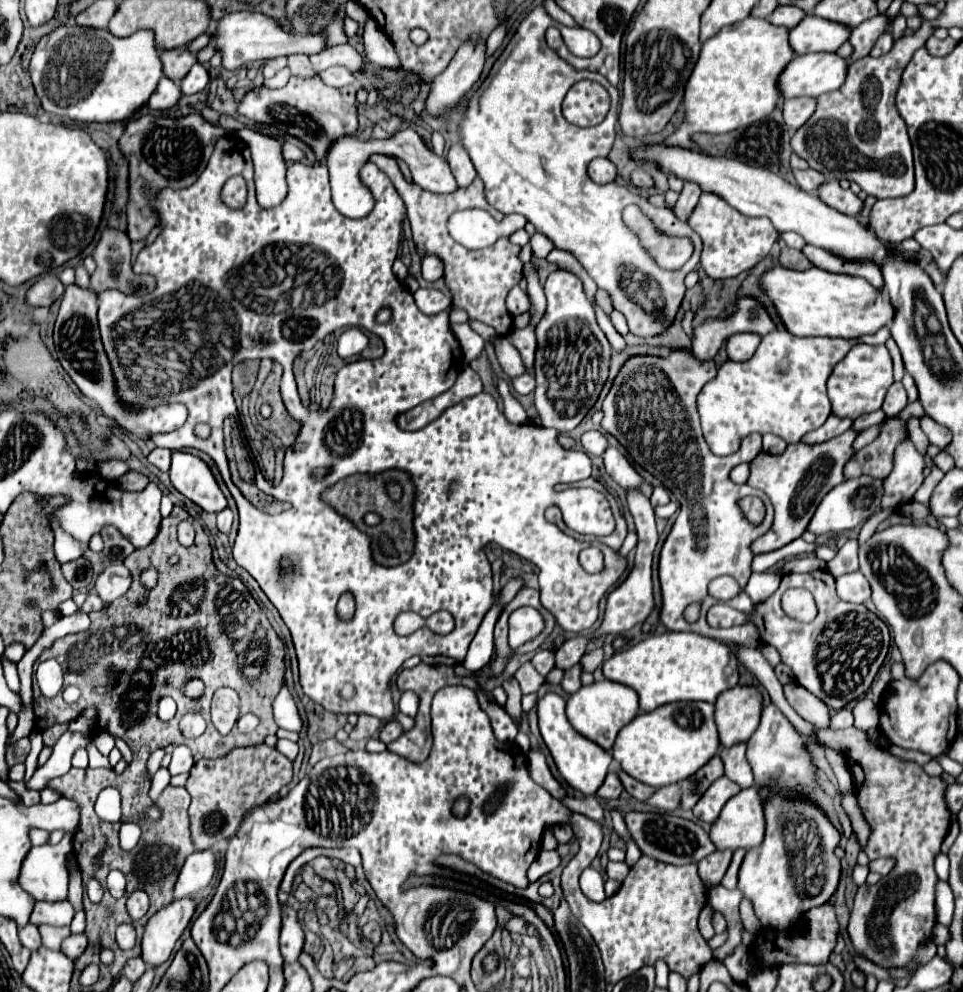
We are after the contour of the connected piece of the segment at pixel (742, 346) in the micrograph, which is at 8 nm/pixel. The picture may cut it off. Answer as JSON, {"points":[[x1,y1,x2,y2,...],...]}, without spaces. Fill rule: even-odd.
{"points":[[735,333,729,337,727,355,733,361,749,361,759,347,761,337,757,333]]}

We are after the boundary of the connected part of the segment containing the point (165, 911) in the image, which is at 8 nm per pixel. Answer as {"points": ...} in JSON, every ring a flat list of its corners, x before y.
{"points":[[191,897,175,899,149,919,149,923,145,925,141,953,147,965,157,967,169,959,177,939,187,929,197,905,199,903]]}

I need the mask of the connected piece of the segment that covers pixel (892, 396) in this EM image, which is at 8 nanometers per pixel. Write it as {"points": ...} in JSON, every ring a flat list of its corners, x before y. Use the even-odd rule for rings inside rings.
{"points":[[893,383,889,387,889,391,887,391,887,397,885,397,885,403,883,403,881,409,885,411,887,417,893,417,899,411,903,411,905,405,907,405,907,393,905,393,903,385,901,383]]}

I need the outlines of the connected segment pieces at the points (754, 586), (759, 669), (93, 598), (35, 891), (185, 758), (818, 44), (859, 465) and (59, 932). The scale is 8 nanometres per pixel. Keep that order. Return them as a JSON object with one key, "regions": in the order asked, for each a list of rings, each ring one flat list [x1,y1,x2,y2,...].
{"regions":[[[765,571,765,573,753,573,749,577,749,583,745,587,745,593,757,605,759,601,765,601,767,597,771,597,777,591,779,581,781,581,781,575,779,573,769,573,769,571]],[[737,647,737,659,741,665,745,665,757,679,759,683,769,691,769,697,771,697,771,703,775,703,785,715,787,719,801,731,805,733,809,739,815,741,815,727,811,727,807,721,803,721,793,709,791,705,787,703,785,695,783,695,783,685,777,681,775,673,773,673,773,667,765,661,765,657,761,655,759,649,749,649,749,647]],[[89,591,89,595,87,595,87,599,85,599,85,603,83,603,81,611,89,613,89,611,97,611,97,609,101,609,101,607,103,607,103,603,101,603,99,595,97,595,95,591]],[[73,834,65,835,57,845,31,847,27,853,19,883,21,887,43,901,67,901,67,867,65,857,73,850]],[[179,745,173,749,171,755,171,763,169,763,169,773,171,775,179,775,179,773,187,773,193,767,193,757,191,757,191,749,185,745]],[[807,15,797,27,789,31,789,45,795,55,817,51,833,53,849,39,849,35,851,31,845,29,845,25,825,21,817,15]],[[887,419,879,437,871,445,857,451,855,457,845,465,845,479,855,479,861,475,885,479,893,469,893,451,905,435,903,421]],[[41,925,39,931,41,931,41,937,43,937,43,945,49,947,49,949,55,949,55,951,59,951,59,949,61,949,61,941,63,941,67,935,71,935,69,927]]]}

